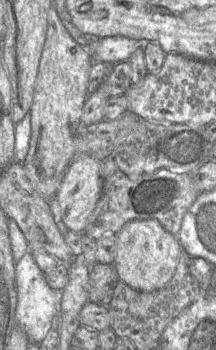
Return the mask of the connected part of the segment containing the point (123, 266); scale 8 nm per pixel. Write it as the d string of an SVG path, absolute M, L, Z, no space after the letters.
M155 219L132 220L116 235L114 267L119 281L141 292L154 292L171 280L176 270L181 245L178 237L169 233Z

